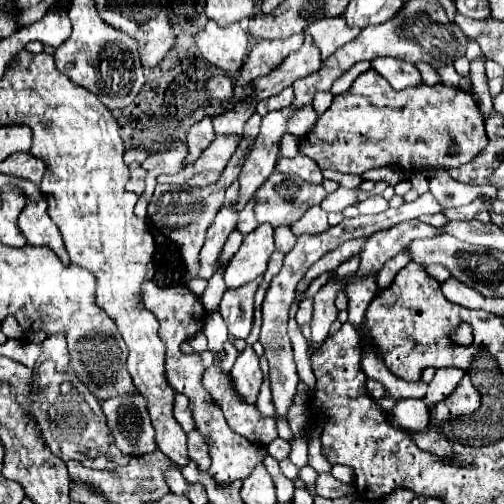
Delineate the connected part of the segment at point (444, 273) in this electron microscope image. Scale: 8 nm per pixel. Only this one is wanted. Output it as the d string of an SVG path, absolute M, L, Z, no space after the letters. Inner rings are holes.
M432 264L432 266L426 266L426 272L432 274L438 282L446 282L452 278L452 272L448 272L448 268L440 266L440 264Z

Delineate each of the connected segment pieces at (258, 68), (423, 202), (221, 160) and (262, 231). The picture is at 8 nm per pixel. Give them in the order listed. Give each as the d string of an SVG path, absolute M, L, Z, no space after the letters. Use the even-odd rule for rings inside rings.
M302 34L290 36L286 40L260 40L248 54L244 62L242 76L246 78L258 78L266 76L274 68L278 68L292 52L300 50L304 42Z
M430 192L418 196L418 200L414 202L404 202L400 208L396 210L386 210L382 214L376 214L376 216L358 216L358 218L344 218L338 226L332 226L328 228L326 232L322 234L304 234L304 236L298 236L296 238L296 244L294 248L284 256L284 266L282 270L278 272L278 276L272 278L270 282L270 288L266 292L266 298L262 302L262 330L260 330L260 344L264 346L264 356L268 358L268 364L270 364L270 390L272 390L272 404L276 408L276 424L278 424L278 436L284 438L284 440L292 440L292 430L290 430L290 424L288 424L288 410L290 406L294 404L294 394L296 394L296 384L298 384L298 374L296 374L296 364L294 364L294 358L292 358L292 346L290 346L290 340L286 336L286 324L288 324L288 310L290 310L290 304L294 300L294 292L296 292L296 286L298 282L302 280L302 276L306 274L306 270L320 258L324 256L326 252L330 252L332 248L336 248L338 244L342 244L344 240L350 240L350 238L364 238L364 236L370 236L378 230L386 230L386 228L392 228L396 226L398 222L404 222L404 220L410 220L410 218L420 218L422 214L438 214L442 212L440 204L434 200L434 196Z
M216 136L216 140L206 148L206 152L202 152L202 156L194 162L194 164L188 164L182 172L178 172L176 176L160 176L158 180L162 184L178 184L178 186L208 186L208 184L216 184L222 170L226 168L230 156L234 154L234 150L238 148L240 144L240 136Z
M260 224L256 230L244 236L240 250L224 272L226 288L240 288L250 280L266 272L266 264L274 252L274 228Z

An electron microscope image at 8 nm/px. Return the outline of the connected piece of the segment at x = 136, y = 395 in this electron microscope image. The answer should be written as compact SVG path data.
M128 392L124 398L104 400L102 412L114 442L124 456L144 456L156 450L154 428L146 400L140 392Z

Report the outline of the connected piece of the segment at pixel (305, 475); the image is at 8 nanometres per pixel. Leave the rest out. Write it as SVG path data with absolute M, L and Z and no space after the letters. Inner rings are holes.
M306 466L304 470L300 470L300 480L306 482L306 486L308 486L308 490L310 490L312 496L316 496L316 492L314 492L314 482L316 482L316 478L318 478L318 472L316 472L312 466Z

